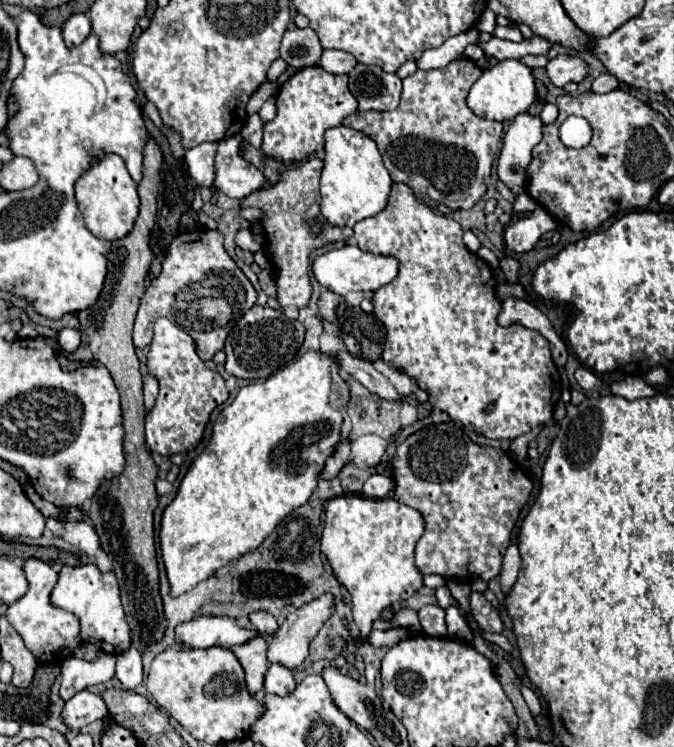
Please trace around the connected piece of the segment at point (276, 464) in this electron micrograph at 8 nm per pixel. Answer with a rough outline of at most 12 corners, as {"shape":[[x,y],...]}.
{"shape":[[308,350],[240,388],[164,510],[172,596],[312,496],[350,386]]}

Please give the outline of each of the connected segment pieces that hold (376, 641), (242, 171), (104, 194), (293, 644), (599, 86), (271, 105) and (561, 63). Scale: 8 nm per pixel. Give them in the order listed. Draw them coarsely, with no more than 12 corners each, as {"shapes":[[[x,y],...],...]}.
{"shapes":[[[406,628],[388,632],[372,630],[366,642],[372,646],[394,646],[396,642],[414,636]],[[242,136],[224,138],[214,186],[244,200],[266,190],[266,176],[238,152]],[[104,154],[76,182],[86,228],[124,238],[138,214],[124,160]],[[330,594],[288,614],[268,638],[268,664],[296,670],[330,618]],[[604,72],[592,82],[590,92],[596,94],[616,90],[620,80]],[[270,100],[260,108],[262,122],[276,118],[276,100]],[[556,56],[546,72],[558,88],[582,82],[590,66],[578,56]]]}

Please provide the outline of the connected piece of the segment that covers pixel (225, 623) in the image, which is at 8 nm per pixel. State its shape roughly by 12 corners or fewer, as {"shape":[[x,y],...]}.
{"shape":[[198,616],[180,624],[184,646],[236,646],[260,632],[232,618]]}

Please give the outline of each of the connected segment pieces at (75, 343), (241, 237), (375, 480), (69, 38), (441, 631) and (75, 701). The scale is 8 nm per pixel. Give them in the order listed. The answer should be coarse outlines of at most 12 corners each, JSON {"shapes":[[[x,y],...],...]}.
{"shapes":[[[62,328],[58,344],[66,352],[74,352],[80,346],[80,330]],[[248,228],[236,234],[238,248],[252,253],[262,248]],[[374,474],[364,484],[364,496],[380,500],[392,488],[392,480]],[[74,14],[62,26],[66,46],[82,44],[90,34],[86,14]],[[424,606],[418,612],[424,634],[446,636],[444,610]],[[82,690],[66,702],[64,718],[78,730],[108,718],[100,694]]]}

